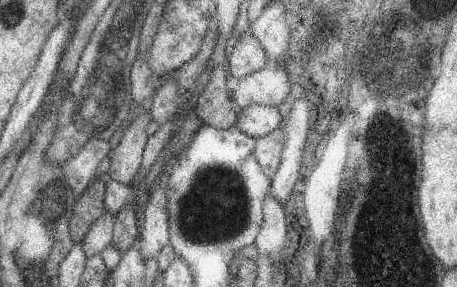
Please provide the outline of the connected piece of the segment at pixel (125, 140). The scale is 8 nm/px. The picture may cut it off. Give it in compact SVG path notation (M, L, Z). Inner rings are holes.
M135 109L137 117L133 119L133 123L121 131L121 137L115 141L115 147L109 155L109 169L107 175L111 177L111 181L129 187L139 165L141 165L141 155L143 149L147 145L147 135L145 135L145 127L151 123L151 115L143 109Z

